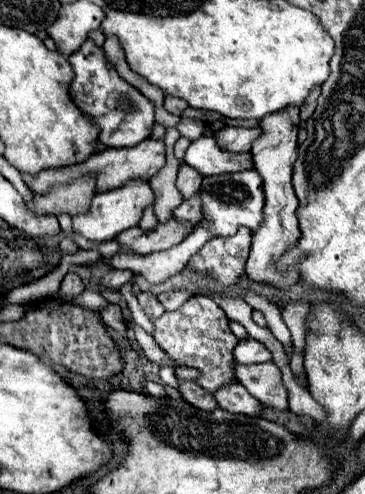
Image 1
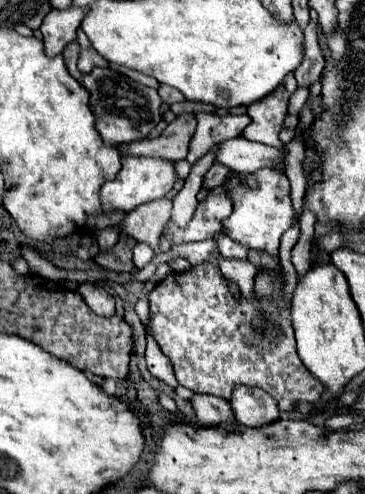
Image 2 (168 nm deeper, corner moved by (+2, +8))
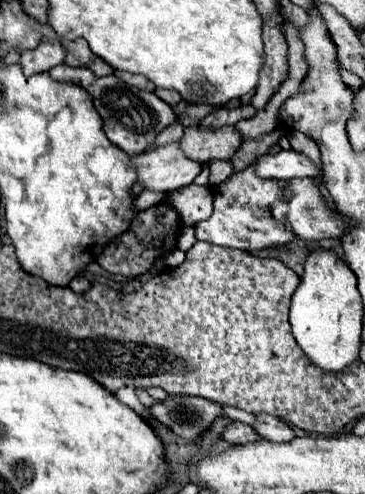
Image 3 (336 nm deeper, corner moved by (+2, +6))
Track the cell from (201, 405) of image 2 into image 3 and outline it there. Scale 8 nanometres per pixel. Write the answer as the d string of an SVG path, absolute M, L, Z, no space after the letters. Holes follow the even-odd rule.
M234 422L226 428L224 440L230 444L250 444L250 442L258 442L262 438L250 426L246 426L242 422Z

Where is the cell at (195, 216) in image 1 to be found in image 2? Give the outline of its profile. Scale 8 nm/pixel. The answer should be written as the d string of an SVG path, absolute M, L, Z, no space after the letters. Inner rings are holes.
M212 164L212 168L204 176L204 188L206 190L212 190L216 186L222 186L222 182L226 180L228 174L230 174L230 170L224 168L222 164Z

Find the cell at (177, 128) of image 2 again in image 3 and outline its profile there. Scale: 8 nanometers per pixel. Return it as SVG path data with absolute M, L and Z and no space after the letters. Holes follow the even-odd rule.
M194 126L184 130L180 144L188 158L196 162L210 162L232 158L242 140L242 134L236 132L234 126L222 126L222 130L202 130Z

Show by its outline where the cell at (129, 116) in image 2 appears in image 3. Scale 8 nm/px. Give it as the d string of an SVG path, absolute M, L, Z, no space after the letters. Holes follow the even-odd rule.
M66 64L54 66L50 70L50 76L58 82L76 84L76 86L84 88L86 92L90 92L90 96L94 98L94 106L104 120L104 132L106 132L108 140L112 144L116 144L118 148L122 148L130 156L144 152L154 142L154 138L176 120L172 106L168 106L164 100L160 100L154 92L142 90L142 98L140 98L140 88L130 86L116 76L98 78L88 68L72 68Z

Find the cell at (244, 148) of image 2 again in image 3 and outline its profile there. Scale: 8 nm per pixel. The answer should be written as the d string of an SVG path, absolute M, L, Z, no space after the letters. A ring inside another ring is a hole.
M282 150L276 156L264 154L256 162L256 174L262 178L290 180L290 178L318 178L322 170L296 150Z

